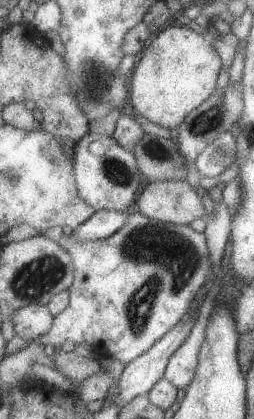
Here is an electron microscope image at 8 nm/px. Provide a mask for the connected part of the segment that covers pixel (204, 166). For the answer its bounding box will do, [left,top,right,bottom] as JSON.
[195,133,237,177]

